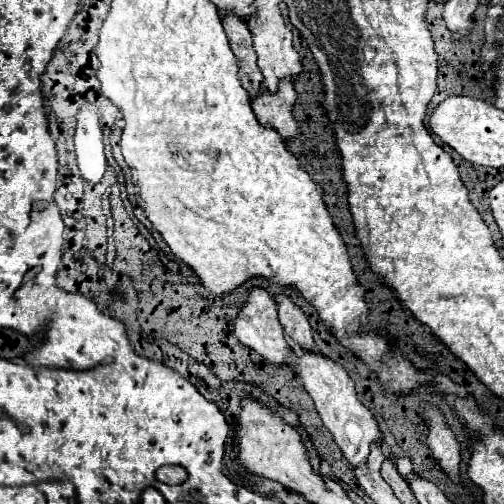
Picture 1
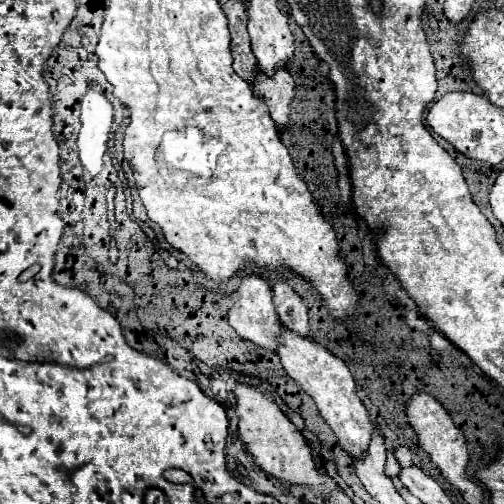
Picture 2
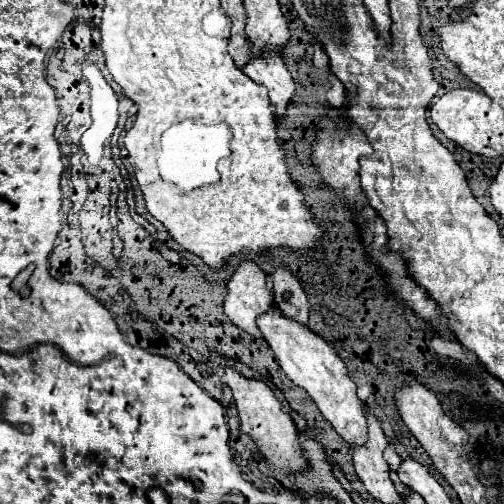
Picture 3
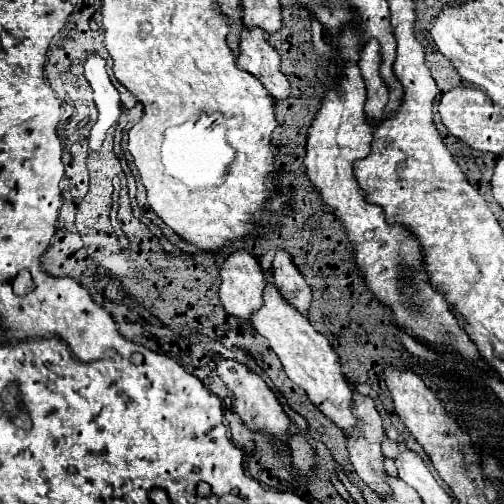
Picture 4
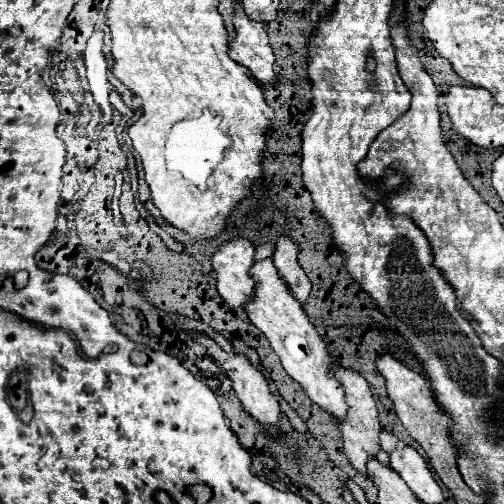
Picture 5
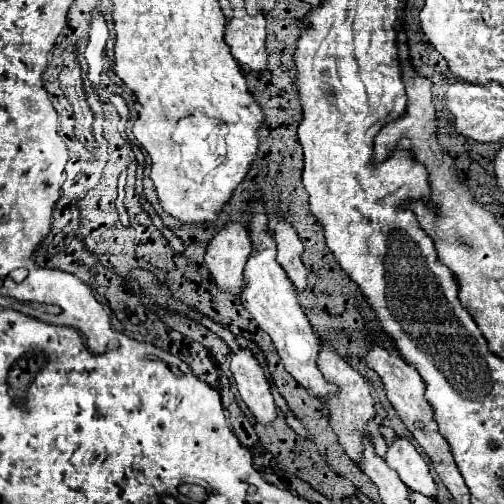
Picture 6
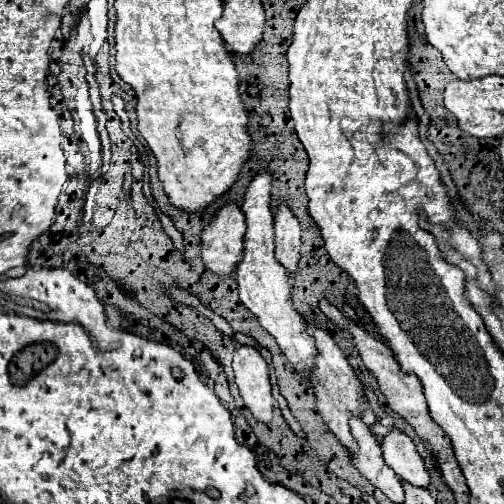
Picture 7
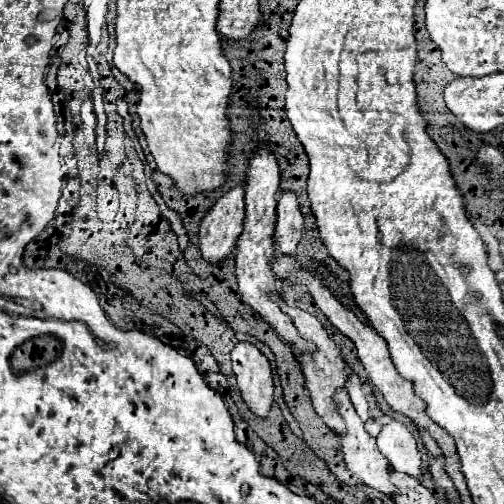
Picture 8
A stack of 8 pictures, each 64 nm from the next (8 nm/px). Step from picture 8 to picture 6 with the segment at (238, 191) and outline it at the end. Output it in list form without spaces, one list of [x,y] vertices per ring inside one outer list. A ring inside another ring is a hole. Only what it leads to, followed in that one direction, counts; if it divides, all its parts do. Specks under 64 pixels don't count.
[[[230,220],[208,242],[204,262],[216,284],[228,294],[238,296],[244,286],[242,270],[248,256],[250,256],[248,230],[240,222]]]

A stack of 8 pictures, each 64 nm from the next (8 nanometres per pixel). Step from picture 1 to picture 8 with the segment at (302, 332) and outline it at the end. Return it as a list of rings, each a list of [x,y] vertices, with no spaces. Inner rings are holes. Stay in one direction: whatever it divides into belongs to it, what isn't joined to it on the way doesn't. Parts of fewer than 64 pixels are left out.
[[[280,190],[276,216],[278,216],[276,234],[274,234],[276,248],[280,254],[294,254],[296,244],[300,242],[304,232],[304,214],[292,190]]]

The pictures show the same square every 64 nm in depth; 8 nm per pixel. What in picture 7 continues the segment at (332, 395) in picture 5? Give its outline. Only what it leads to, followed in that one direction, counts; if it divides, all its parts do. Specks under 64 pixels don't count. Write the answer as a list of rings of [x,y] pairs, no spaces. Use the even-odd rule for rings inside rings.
[[[262,166],[254,174],[242,204],[248,230],[244,234],[242,260],[236,266],[238,294],[240,294],[240,302],[258,318],[264,330],[268,330],[276,338],[280,350],[288,356],[288,360],[298,370],[298,374],[302,378],[308,378],[316,358],[316,344],[312,336],[304,332],[302,316],[290,306],[288,274],[286,274],[286,268],[274,256],[274,214],[270,208],[270,200],[272,200],[270,194],[272,194],[272,172],[268,170],[268,166]]]

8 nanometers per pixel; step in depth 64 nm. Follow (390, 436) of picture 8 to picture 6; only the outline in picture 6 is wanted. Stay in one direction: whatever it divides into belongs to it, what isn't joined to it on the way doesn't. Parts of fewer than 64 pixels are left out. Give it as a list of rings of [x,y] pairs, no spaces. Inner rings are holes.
[[[396,438],[388,452],[386,452],[386,464],[398,472],[400,480],[416,492],[422,492],[426,496],[436,496],[436,484],[430,476],[426,460],[420,456],[420,452],[406,440]]]

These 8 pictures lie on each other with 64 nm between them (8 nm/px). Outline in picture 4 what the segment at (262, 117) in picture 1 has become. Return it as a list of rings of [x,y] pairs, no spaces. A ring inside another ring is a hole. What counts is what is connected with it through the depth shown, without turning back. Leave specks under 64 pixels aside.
[[[240,28],[240,48],[236,54],[236,64],[256,76],[272,98],[290,96],[288,78],[280,72],[280,56],[268,44],[262,28]]]

